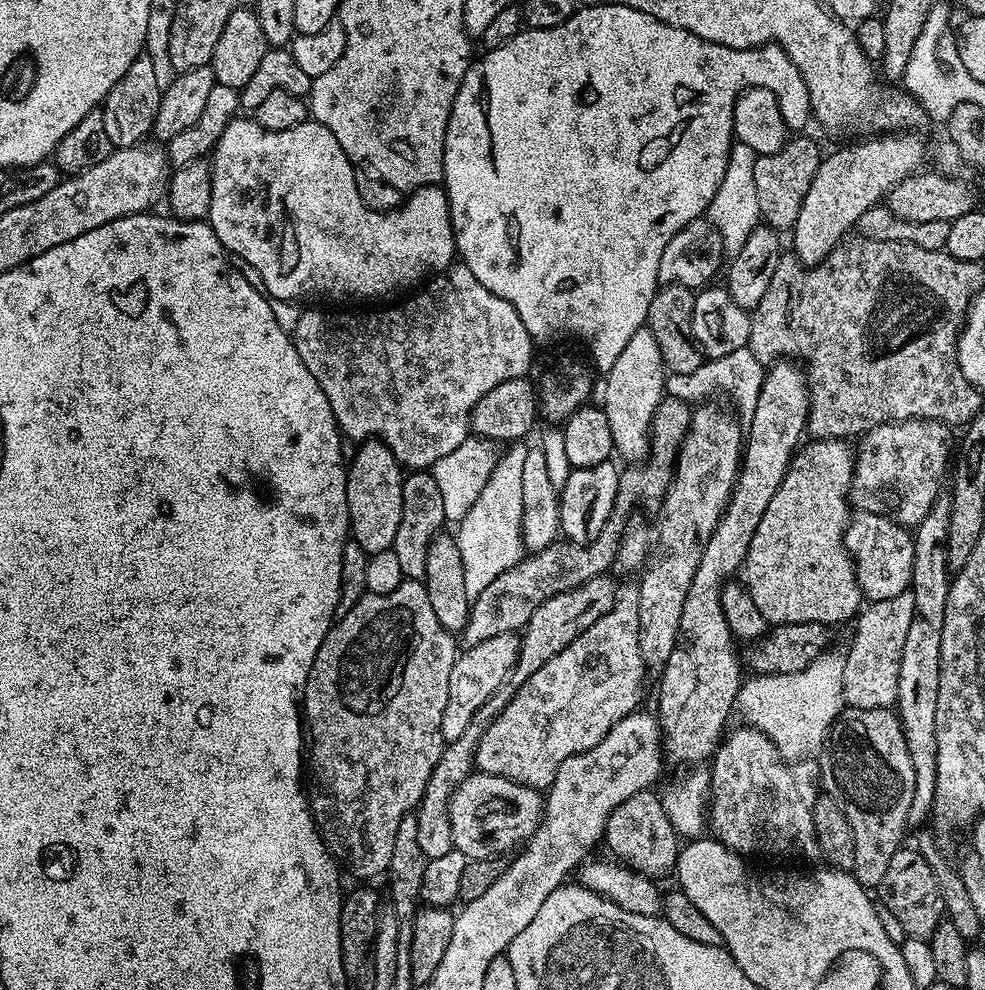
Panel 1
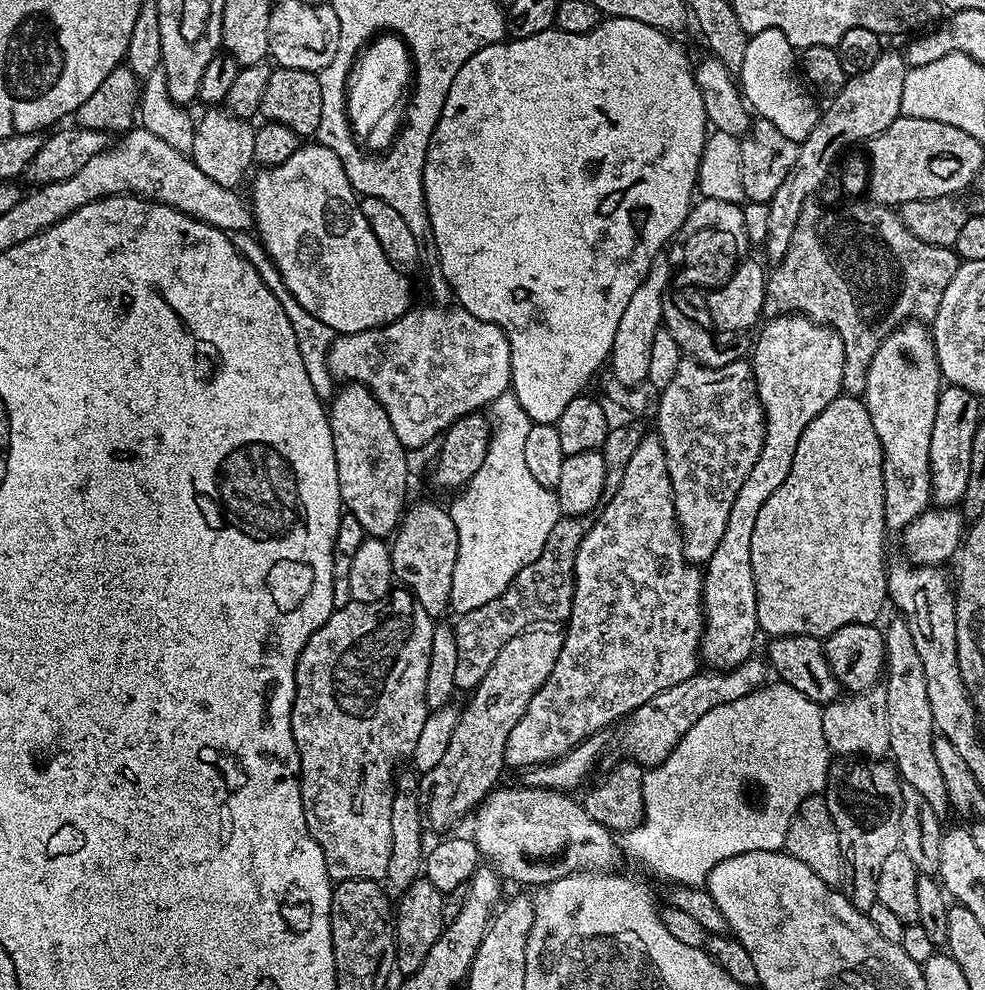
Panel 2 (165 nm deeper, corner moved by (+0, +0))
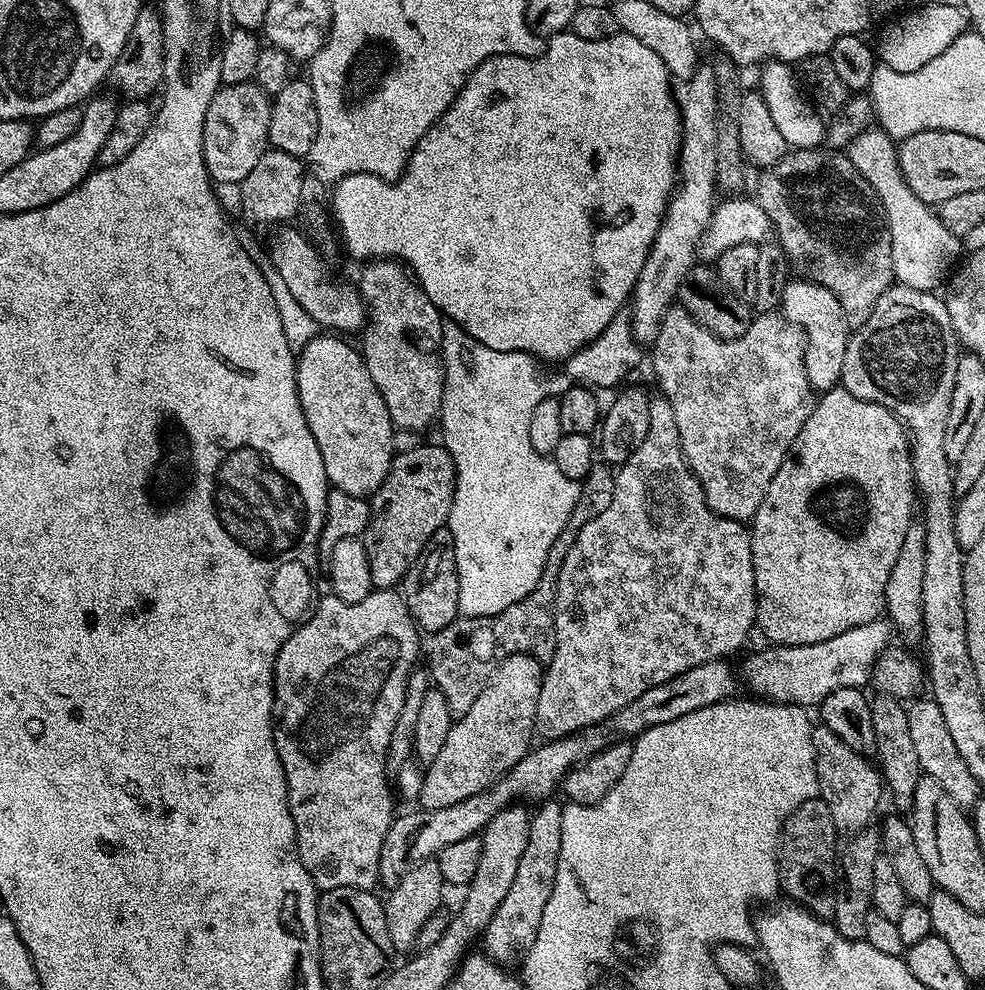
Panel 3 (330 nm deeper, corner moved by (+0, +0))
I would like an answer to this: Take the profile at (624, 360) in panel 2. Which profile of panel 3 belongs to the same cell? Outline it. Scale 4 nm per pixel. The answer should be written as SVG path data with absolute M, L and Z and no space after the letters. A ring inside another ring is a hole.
M704 66L697 67L694 75L683 85L684 100L679 101L678 107L680 110L680 158L678 161L678 187L673 191L672 199L668 201L668 207L664 210L664 217L658 226L658 234L654 238L654 242L650 246L650 254L646 254L646 266L642 266L642 274L638 274L638 282L632 288L632 295L630 297L630 319L632 323L632 334L636 343L640 346L651 346L658 338L658 330L660 323L668 309L673 307L674 301L677 299L680 291L680 285L688 279L694 265L698 260L698 249L700 246L700 236L706 230L706 226L710 222L712 212L715 210L718 203L718 189L716 186L716 163L718 162L718 98L716 97L716 73L711 67L704 68Z

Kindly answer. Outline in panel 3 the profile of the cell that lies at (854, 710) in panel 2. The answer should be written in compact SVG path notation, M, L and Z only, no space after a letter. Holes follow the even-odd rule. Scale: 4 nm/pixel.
M813 727L812 741L820 787L818 796L826 802L826 806L830 806L830 815L834 817L837 829L851 834L869 827L873 823L872 815L880 804L880 795L883 797L886 792L879 767L869 757L850 750L850 746L846 746L846 742L842 742L842 738L838 738L838 734L829 728Z

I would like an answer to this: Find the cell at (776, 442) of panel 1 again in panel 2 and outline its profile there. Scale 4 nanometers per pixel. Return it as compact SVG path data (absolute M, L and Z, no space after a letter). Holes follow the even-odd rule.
M799 314L773 316L767 322L769 323L768 325L765 323L759 329L759 332L761 331L760 337L754 340L750 348L750 363L752 365L752 373L756 379L756 393L764 411L764 441L762 442L762 450L758 454L758 462L754 462L754 467L750 469L750 474L746 474L746 478L738 490L738 498L734 498L734 506L730 506L730 518L726 521L726 531L722 533L722 539L718 541L714 554L710 554L707 564L703 565L702 568L704 578L704 627L700 633L700 660L703 663L708 663L705 665L712 670L736 668L742 662L753 659L755 652L752 651L756 648L756 636L758 637L760 623L756 613L754 566L750 566L750 537L754 535L754 525L758 519L758 514L762 510L762 502L766 502L766 498L770 498L770 494L774 494L774 490L778 490L778 486L782 486L782 482L786 482L786 478L790 474L790 466L794 466L794 450L798 450L798 438L802 438L802 430L806 430L806 426L810 426L810 422L814 422L814 418L818 418L818 414L822 414L822 410L826 410L826 406L830 406L830 402L834 402L834 398L841 395L844 386L844 347L842 346L842 338L838 338L838 334L833 328L829 328L827 324L815 324L807 316Z

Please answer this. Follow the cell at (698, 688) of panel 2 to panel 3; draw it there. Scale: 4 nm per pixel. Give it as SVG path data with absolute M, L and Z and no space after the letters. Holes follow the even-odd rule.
M887 619L871 620L866 626L854 626L854 630L846 630L846 634L837 634L834 638L826 638L826 642L807 644L806 646L768 646L765 652L756 652L744 664L742 680L748 683L753 697L773 704L798 704L808 710L818 706L834 690L843 688L863 689L871 681L872 668L876 660L887 650L894 640L894 629Z

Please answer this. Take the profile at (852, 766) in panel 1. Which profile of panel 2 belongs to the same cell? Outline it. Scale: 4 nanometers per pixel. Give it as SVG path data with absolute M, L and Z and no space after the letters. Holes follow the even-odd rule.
M840 758L828 769L828 783L822 795L838 830L838 842L846 869L846 883L842 891L859 912L868 912L870 906L878 903L878 874L882 874L886 857L900 847L898 818L902 818L901 783L900 773L884 758Z

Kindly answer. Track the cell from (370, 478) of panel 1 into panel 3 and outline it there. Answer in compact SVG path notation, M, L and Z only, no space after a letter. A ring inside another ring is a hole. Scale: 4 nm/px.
M319 334L298 352L296 356L298 398L302 414L306 414L306 426L310 426L314 442L318 442L322 466L326 466L329 485L338 492L371 498L383 486L392 465L394 425L386 410L386 402L382 402L378 386L374 386L374 378L370 378L370 370L366 370L363 355L357 349L355 352L344 340L347 339L336 334Z

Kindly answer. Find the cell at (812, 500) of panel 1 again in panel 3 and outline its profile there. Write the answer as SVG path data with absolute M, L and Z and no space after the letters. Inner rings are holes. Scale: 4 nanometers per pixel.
M842 386L823 393L812 407L810 418L806 418L802 430L798 430L798 438L794 438L789 446L782 466L778 466L778 474L774 474L770 482L770 490L766 490L766 498L762 498L762 506L758 506L756 515L750 521L758 632L773 645L789 648L826 642L826 638L846 634L846 630L854 630L854 626L866 626L866 622L881 619L886 582L890 579L890 570L893 569L895 560L898 559L898 550L902 550L902 538L906 538L906 530L914 523L912 507L915 504L918 504L918 493L912 473L912 446L904 423L890 410L886 410L886 406L854 398L854 394L850 394Z

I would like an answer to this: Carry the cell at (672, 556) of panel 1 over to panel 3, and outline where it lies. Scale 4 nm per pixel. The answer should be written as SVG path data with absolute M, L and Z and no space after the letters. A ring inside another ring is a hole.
M673 306L662 318L658 338L650 346L652 372L660 383L659 395L674 410L678 438L684 460L696 475L710 510L718 516L741 522L756 515L778 466L786 458L789 446L798 438L798 430L810 418L817 397L806 378L804 332L780 314L760 314L742 334L742 338L723 340L706 330L685 308Z

